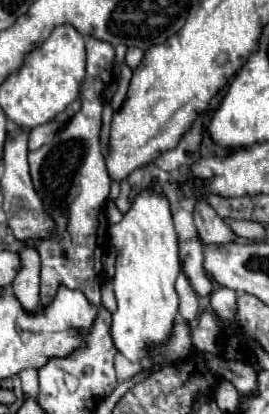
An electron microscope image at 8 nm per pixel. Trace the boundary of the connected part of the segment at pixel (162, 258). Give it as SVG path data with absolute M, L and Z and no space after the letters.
M145 187L135 195L123 219L109 227L109 241L117 251L117 271L113 277L117 311L113 313L111 335L117 351L133 363L147 359L147 345L167 341L167 333L171 333L177 317L179 297L175 293L175 279L181 273L181 261L169 207L163 193Z

